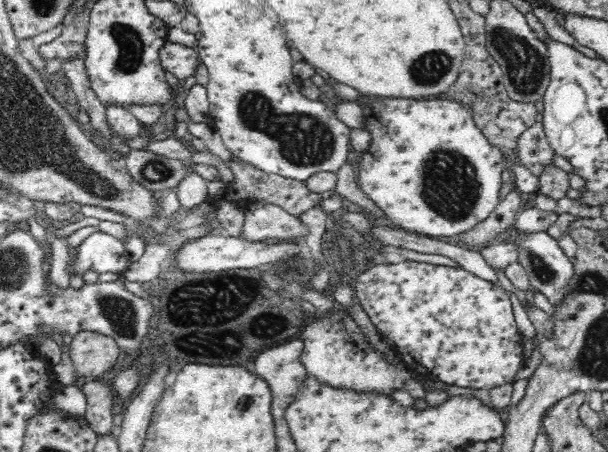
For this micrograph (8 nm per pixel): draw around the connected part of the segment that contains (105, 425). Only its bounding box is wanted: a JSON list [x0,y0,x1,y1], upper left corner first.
[80,378,116,436]

